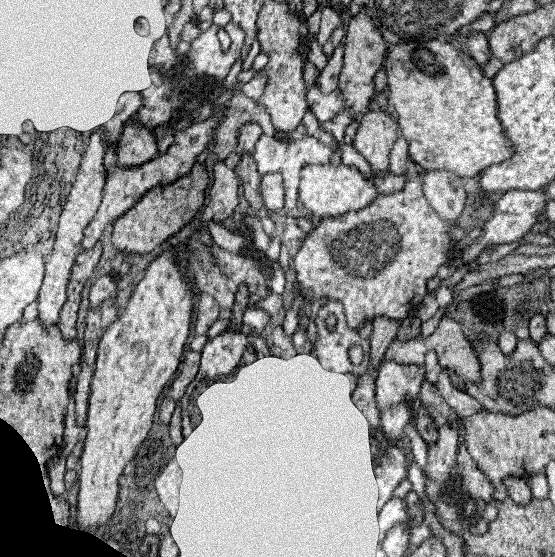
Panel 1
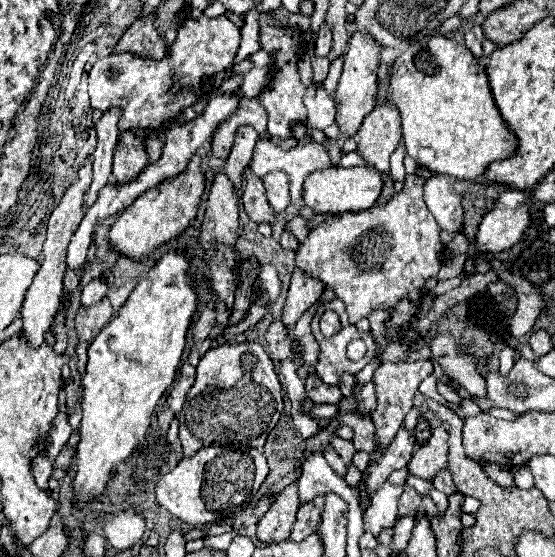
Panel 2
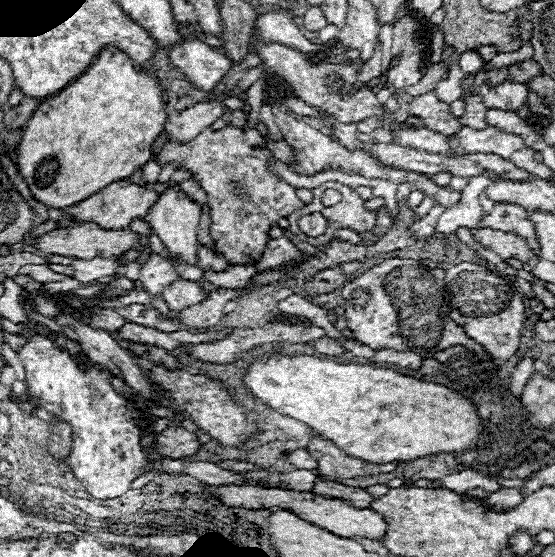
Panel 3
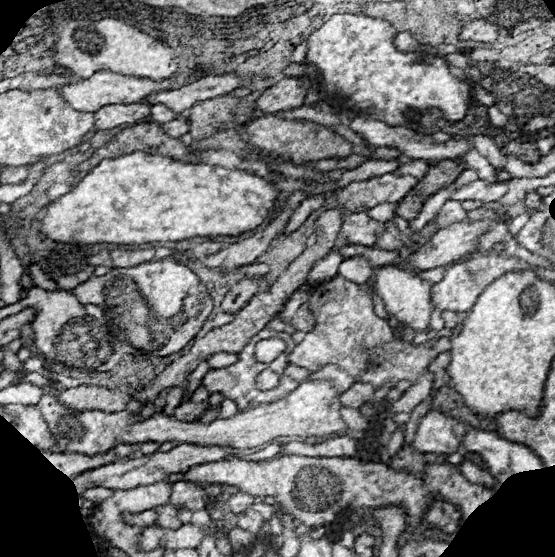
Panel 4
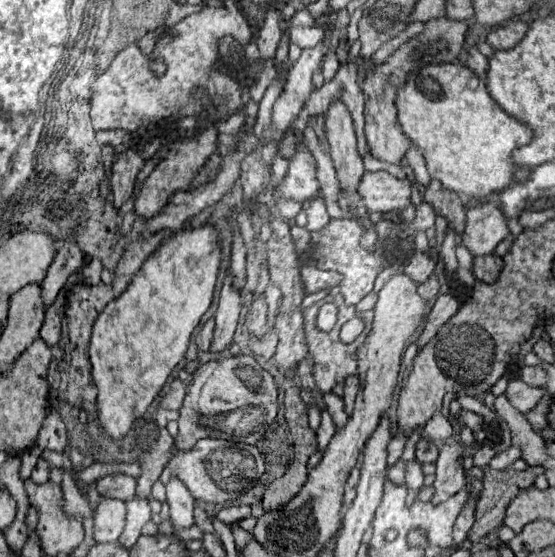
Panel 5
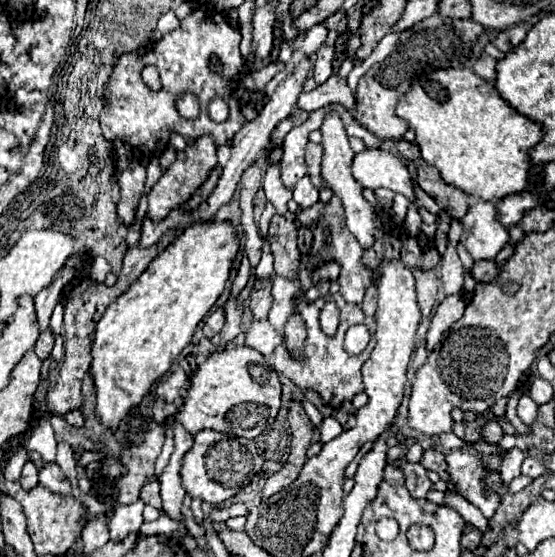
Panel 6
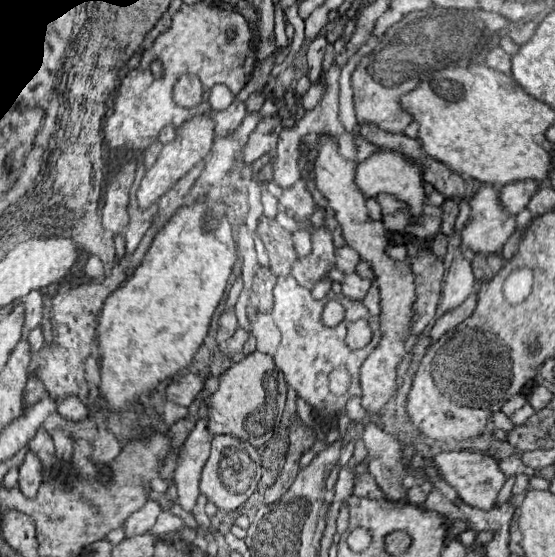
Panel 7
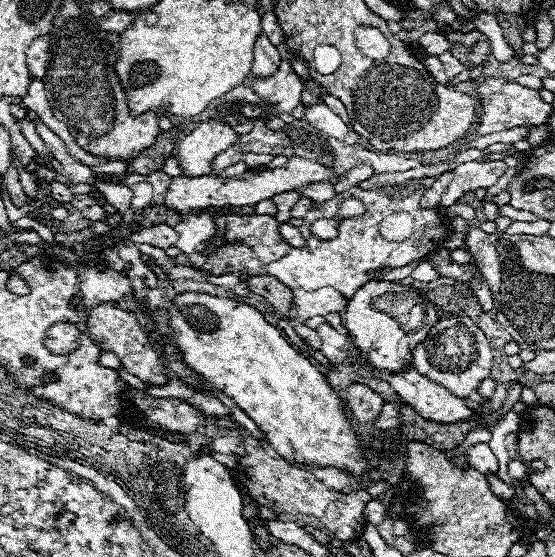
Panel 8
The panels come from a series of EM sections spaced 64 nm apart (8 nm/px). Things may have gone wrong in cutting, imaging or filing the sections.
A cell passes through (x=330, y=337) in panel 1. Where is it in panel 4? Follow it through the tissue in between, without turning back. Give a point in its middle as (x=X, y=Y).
(x=237, y=381)

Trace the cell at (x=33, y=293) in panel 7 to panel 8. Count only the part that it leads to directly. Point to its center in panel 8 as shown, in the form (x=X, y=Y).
(x=285, y=530)

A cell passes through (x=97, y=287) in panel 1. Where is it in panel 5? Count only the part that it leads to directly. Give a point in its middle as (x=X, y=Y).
(x=91, y=275)

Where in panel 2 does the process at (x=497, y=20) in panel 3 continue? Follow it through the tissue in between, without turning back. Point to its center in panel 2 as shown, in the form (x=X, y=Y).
(x=488, y=550)

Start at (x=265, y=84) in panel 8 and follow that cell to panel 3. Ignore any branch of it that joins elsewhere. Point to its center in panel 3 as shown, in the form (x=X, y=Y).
(x=204, y=65)

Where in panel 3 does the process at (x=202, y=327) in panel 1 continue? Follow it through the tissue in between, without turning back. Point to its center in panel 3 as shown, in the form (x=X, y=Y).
(x=328, y=346)

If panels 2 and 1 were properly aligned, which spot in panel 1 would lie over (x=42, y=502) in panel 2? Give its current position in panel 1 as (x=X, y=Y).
(x=58, y=506)

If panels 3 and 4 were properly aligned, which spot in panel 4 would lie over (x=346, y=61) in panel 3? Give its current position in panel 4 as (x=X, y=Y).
(x=317, y=516)

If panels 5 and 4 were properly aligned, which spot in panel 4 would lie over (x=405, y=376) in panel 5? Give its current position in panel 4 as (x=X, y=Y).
(x=259, y=452)

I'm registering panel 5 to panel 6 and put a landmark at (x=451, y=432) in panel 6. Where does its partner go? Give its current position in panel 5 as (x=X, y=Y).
(x=443, y=421)

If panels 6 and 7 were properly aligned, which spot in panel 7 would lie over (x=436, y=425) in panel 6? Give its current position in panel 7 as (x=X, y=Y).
(x=426, y=428)

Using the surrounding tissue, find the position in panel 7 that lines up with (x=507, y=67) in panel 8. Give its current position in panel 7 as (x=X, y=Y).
(x=524, y=462)

